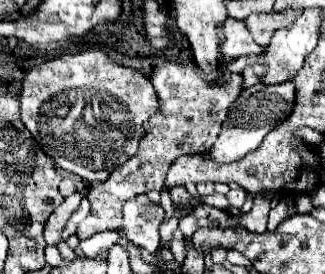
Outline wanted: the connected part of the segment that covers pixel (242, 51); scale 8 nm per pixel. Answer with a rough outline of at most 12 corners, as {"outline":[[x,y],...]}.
{"outline":[[243,20],[223,24],[225,60],[263,52]]}

